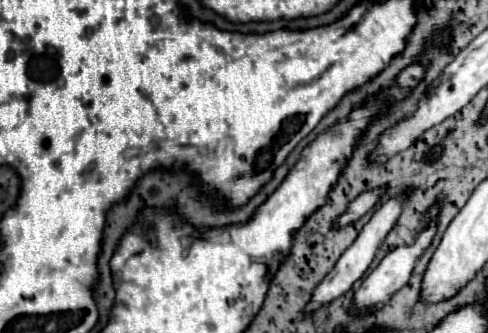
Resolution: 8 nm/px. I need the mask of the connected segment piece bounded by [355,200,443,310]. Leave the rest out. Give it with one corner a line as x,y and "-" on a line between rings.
437,200
429,210
427,210
427,220
425,220
425,228
421,228
417,234
415,234
415,240
405,244
405,246
397,246
395,250
391,250
383,260
381,264
363,280
361,288
355,292
355,306
359,306
359,310
365,310
365,308
381,308
399,288
403,288
409,278
411,278
411,272
417,264
417,260
425,254
425,250
431,246
435,234
437,234
437,216
441,212
441,206
443,202

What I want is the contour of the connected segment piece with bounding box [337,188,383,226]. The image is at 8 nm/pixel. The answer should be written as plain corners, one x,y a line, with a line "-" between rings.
375,188
375,190
371,190
371,192
363,192
361,196
357,196
353,202
351,202
351,206
347,208
347,212
339,218
339,226
345,226
345,224
349,224
349,222
355,222
357,218
361,218
367,210
371,210
375,204
377,204
377,200
381,198
381,194
383,194
383,188

